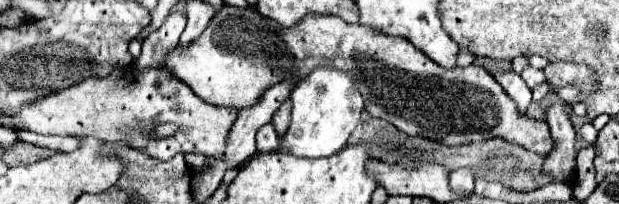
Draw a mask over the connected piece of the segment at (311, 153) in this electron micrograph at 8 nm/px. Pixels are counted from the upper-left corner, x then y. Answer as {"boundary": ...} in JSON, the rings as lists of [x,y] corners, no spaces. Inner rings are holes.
{"boundary":[[[317,68],[307,78],[303,78],[291,92],[291,124],[279,140],[279,148],[301,158],[325,158],[339,152],[355,126],[361,120],[363,98],[355,88],[355,82],[341,70]]]}

